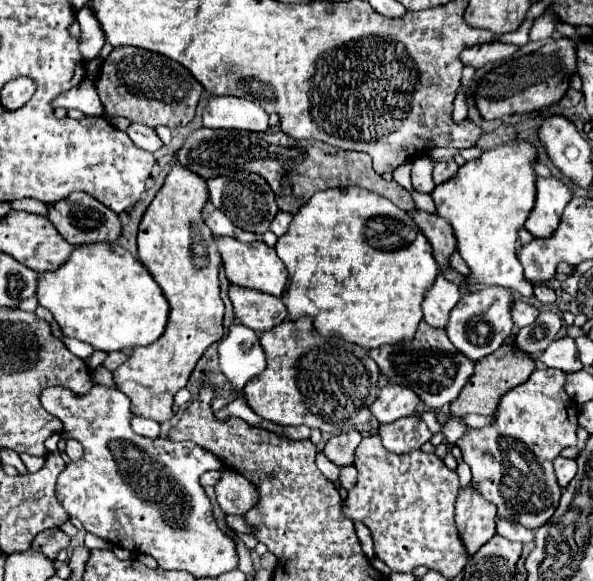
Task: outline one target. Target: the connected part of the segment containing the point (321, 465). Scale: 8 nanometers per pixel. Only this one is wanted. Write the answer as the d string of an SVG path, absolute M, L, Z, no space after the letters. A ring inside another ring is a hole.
M323 452L317 454L317 468L321 470L321 474L323 474L325 478L329 478L329 481L333 483L338 482L340 474L339 467L332 463Z

